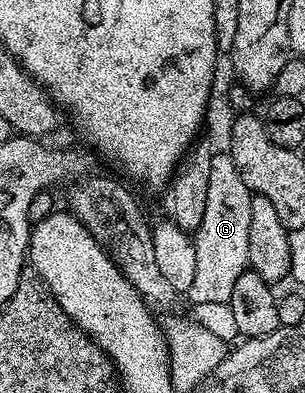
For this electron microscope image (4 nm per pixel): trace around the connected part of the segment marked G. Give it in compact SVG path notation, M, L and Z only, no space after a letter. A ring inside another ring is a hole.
M213 152L210 181L206 183L206 215L194 234L195 276L186 293L192 305L229 303L234 283L249 268L250 203L254 194L246 187L231 152Z

